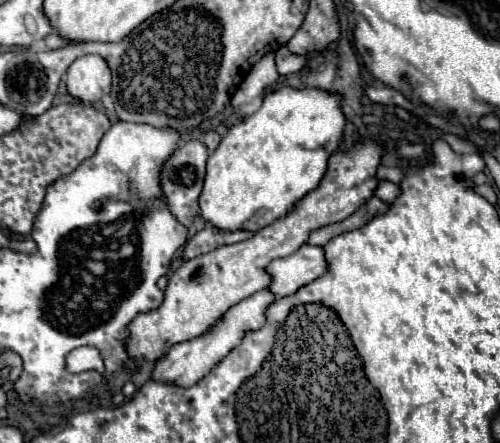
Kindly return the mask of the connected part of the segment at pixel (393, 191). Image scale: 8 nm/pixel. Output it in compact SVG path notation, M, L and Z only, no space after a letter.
M382 181L382 183L378 185L378 189L376 189L376 195L378 195L382 201L386 201L386 203L392 203L400 193L402 193L402 191L400 191L400 185L390 183L390 181Z

